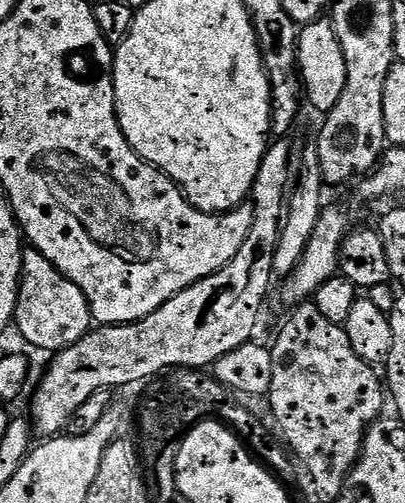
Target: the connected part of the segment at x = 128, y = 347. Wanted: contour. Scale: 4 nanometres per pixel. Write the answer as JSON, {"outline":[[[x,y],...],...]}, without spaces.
{"outline":[[[274,141],[266,148],[266,156],[258,170],[252,192],[252,229],[248,229],[248,237],[244,237],[244,245],[240,245],[240,253],[228,261],[216,273],[196,281],[188,289],[176,293],[160,309],[156,309],[148,317],[135,323],[115,323],[113,325],[98,325],[89,331],[76,345],[66,347],[57,352],[34,395],[34,419],[32,427],[42,437],[58,437],[70,426],[72,413],[92,397],[92,393],[126,387],[129,383],[141,384],[149,381],[175,367],[193,367],[206,369],[224,353],[232,353],[240,345],[251,342],[255,338],[254,330],[258,327],[258,318],[262,315],[262,306],[266,303],[266,290],[270,287],[270,279],[275,278],[274,258],[282,236],[282,222],[286,220],[288,192],[292,187],[292,172],[296,167],[296,151],[286,144],[286,141]]]}

